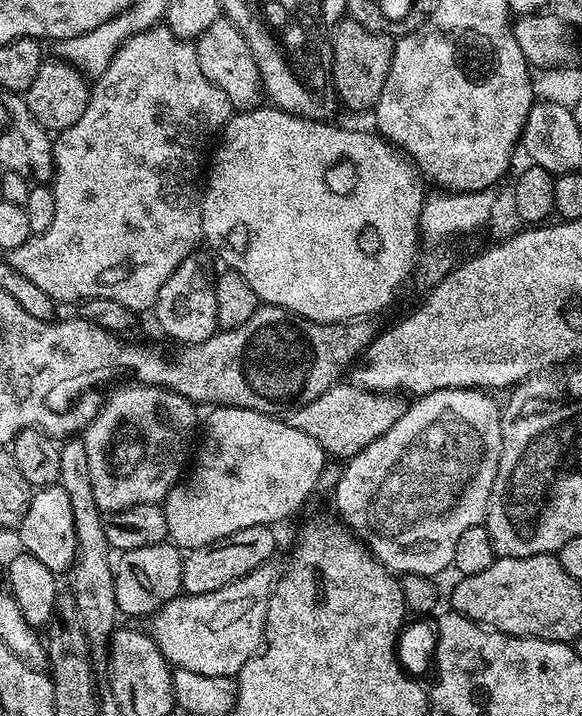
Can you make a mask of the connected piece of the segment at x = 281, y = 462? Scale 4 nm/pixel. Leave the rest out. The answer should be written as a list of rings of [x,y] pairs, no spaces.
[[[216,406],[209,412],[212,413],[208,416],[208,425],[202,428],[204,445],[200,448],[192,477],[176,483],[162,503],[168,540],[181,550],[205,548],[238,530],[276,526],[279,520],[286,519],[307,502],[324,472],[326,454],[322,446],[318,446],[310,434],[290,426],[287,419],[249,408],[227,406]]]

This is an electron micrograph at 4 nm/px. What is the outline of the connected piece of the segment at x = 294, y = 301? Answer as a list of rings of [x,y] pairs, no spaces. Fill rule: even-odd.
[[[267,107],[237,111],[222,129],[220,149],[216,152],[212,173],[206,176],[208,189],[205,187],[202,192],[200,213],[204,223],[204,240],[216,247],[217,254],[228,263],[225,265],[231,271],[246,278],[256,297],[264,304],[273,304],[319,324],[347,324],[354,320],[376,318],[372,316],[386,311],[395,302],[400,287],[407,280],[411,281],[416,271],[416,256],[422,251],[417,241],[417,209],[420,195],[426,192],[425,181],[411,159],[375,131],[355,132],[352,128],[335,128],[332,122],[306,120],[278,107]]]

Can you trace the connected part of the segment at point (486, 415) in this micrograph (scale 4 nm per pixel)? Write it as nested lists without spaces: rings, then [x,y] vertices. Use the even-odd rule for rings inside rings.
[[[447,388],[446,390],[434,390],[427,396],[417,396],[411,401],[413,404],[409,403],[405,407],[402,418],[398,418],[398,422],[394,422],[394,426],[390,426],[390,430],[386,430],[386,434],[382,434],[374,442],[370,442],[370,446],[366,446],[345,463],[348,465],[345,466],[344,473],[341,474],[340,481],[336,484],[336,512],[345,520],[341,521],[353,533],[363,537],[369,552],[389,572],[393,574],[404,572],[405,577],[436,578],[439,572],[449,571],[452,568],[454,546],[458,546],[458,538],[462,538],[464,531],[470,530],[470,526],[485,523],[490,494],[494,490],[494,478],[498,474],[498,462],[502,454],[502,422],[500,421],[502,408],[499,403],[496,405],[488,396],[491,395],[487,391],[478,388]]]

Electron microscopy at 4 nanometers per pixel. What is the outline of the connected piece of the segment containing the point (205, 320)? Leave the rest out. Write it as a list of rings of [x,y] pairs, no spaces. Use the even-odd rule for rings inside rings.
[[[197,258],[183,260],[162,282],[162,290],[158,290],[158,298],[154,305],[156,324],[172,340],[177,340],[177,345],[201,344],[206,342],[218,330],[216,315],[218,302],[216,301],[216,285],[213,273],[204,269],[204,264]]]

